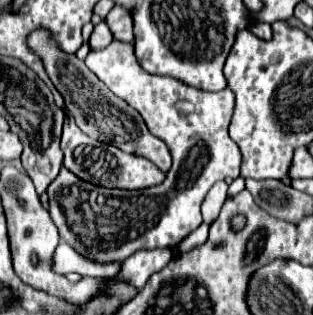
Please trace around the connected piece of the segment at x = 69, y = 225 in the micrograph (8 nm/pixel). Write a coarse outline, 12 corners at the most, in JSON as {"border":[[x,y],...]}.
{"border":[[116,39],[86,67],[168,145],[156,187],[62,167],[62,241],[100,263],[178,245],[240,175],[232,91],[150,75]]}

